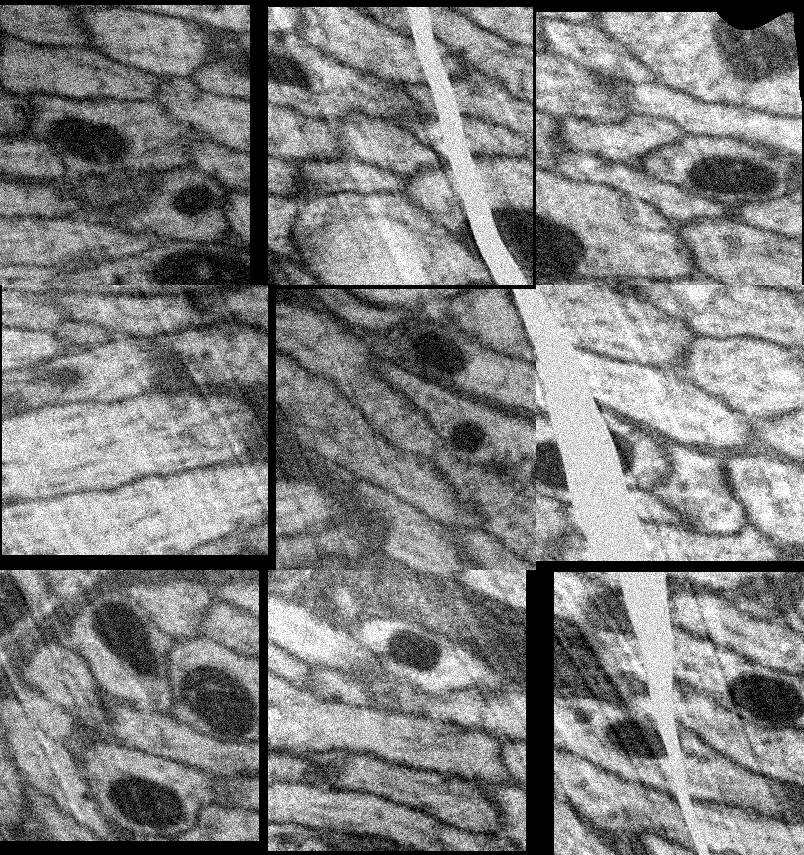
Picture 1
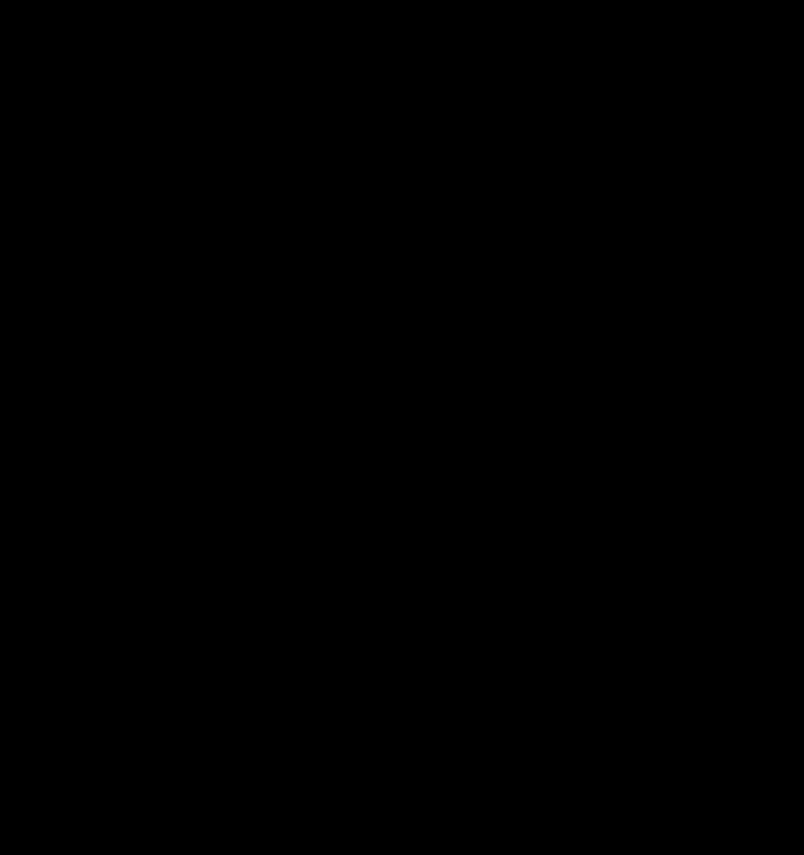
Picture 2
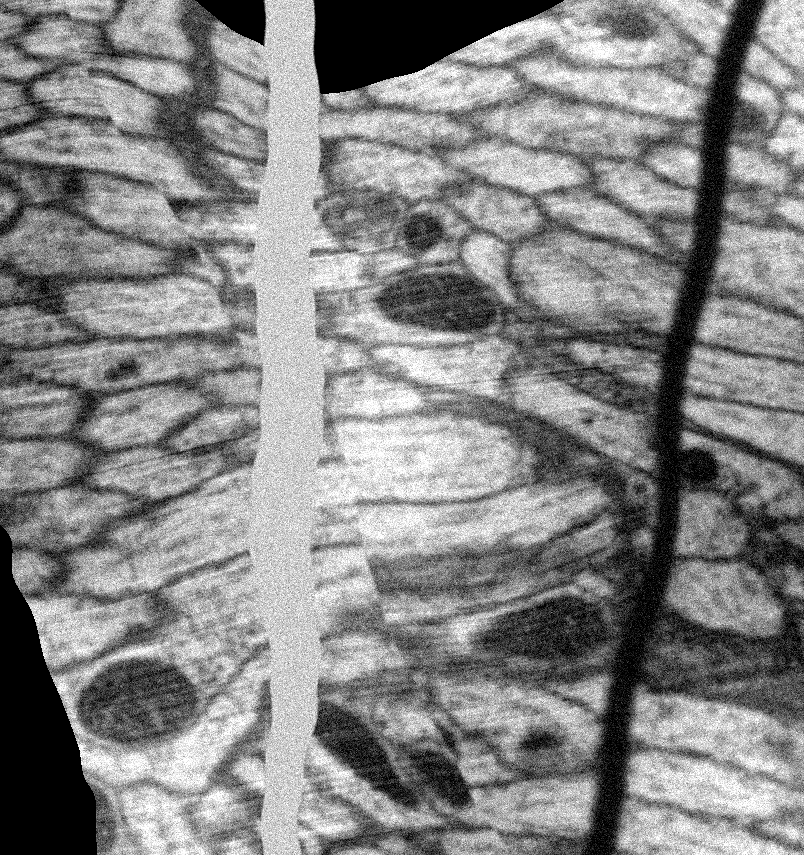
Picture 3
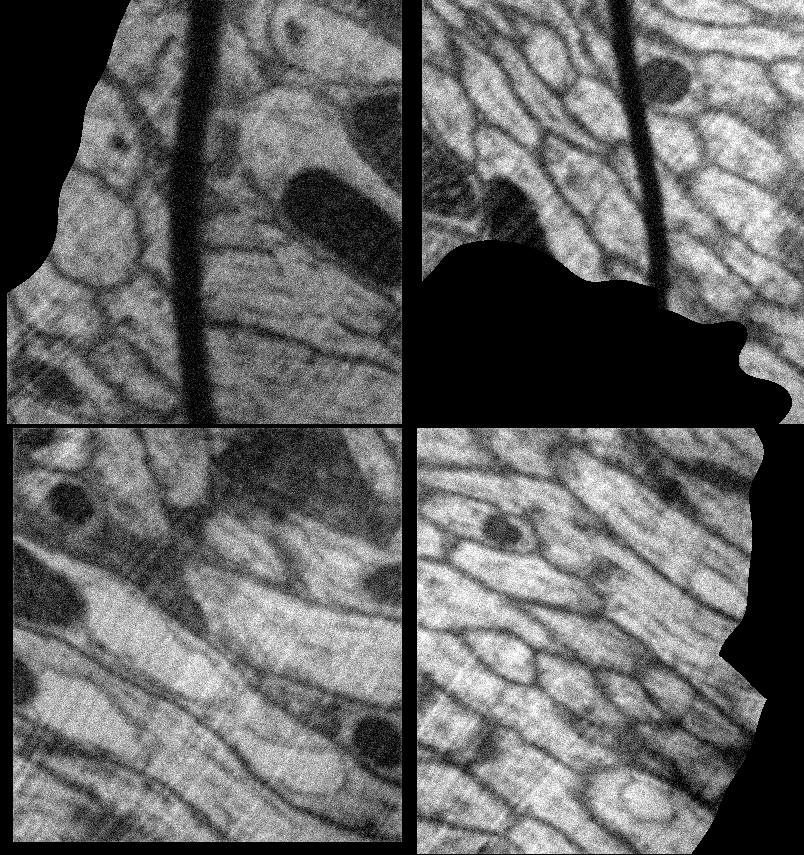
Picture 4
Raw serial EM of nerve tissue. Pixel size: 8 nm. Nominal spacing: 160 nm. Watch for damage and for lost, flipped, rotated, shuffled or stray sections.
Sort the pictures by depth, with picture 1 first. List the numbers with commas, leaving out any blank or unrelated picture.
1, 3, 4

